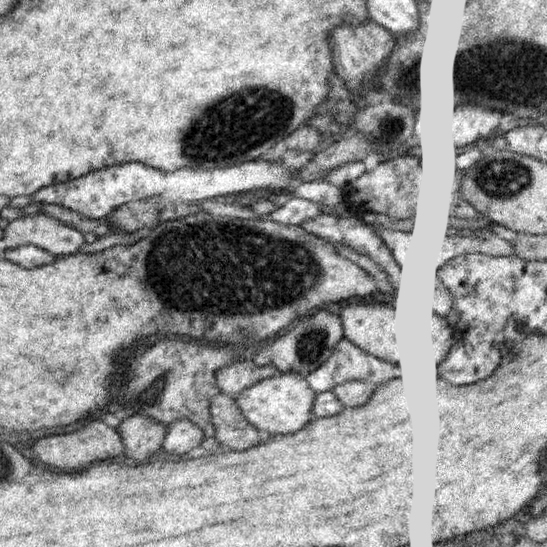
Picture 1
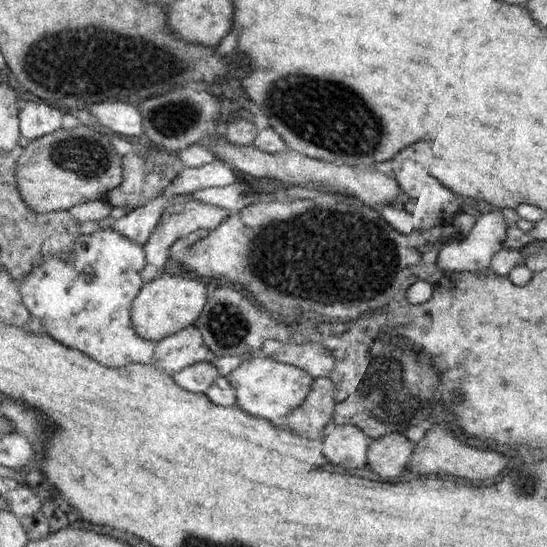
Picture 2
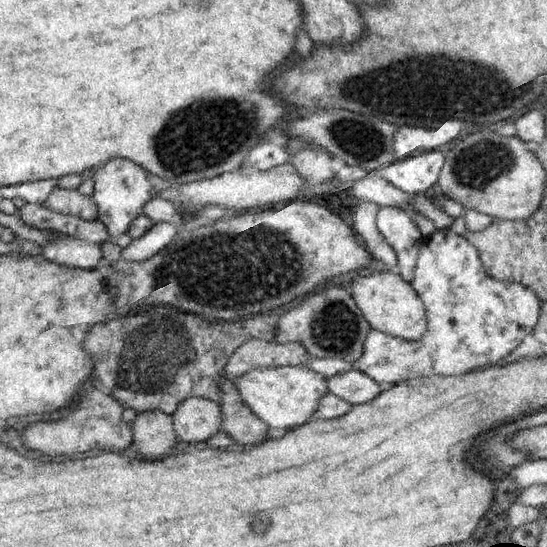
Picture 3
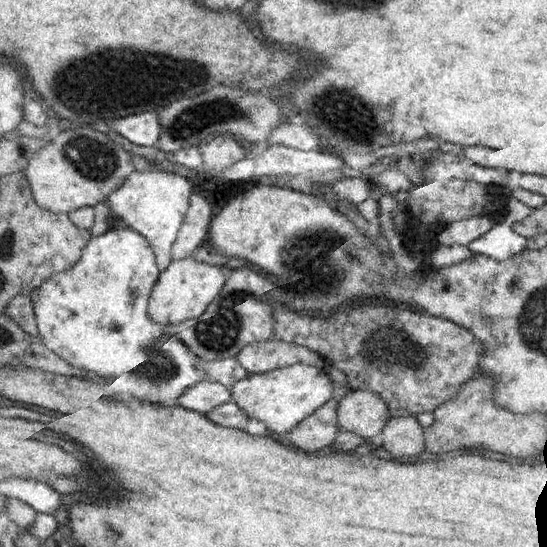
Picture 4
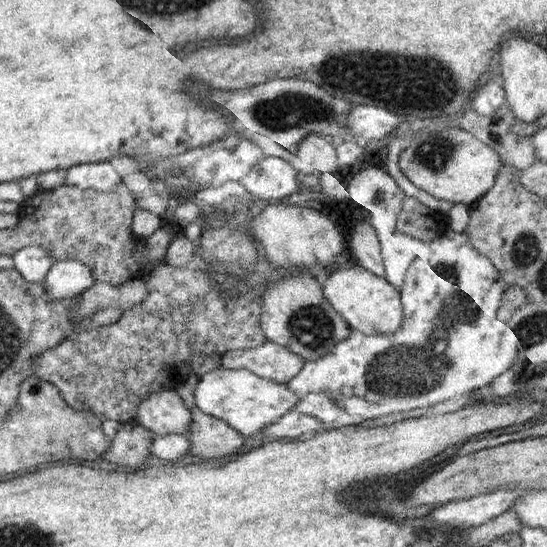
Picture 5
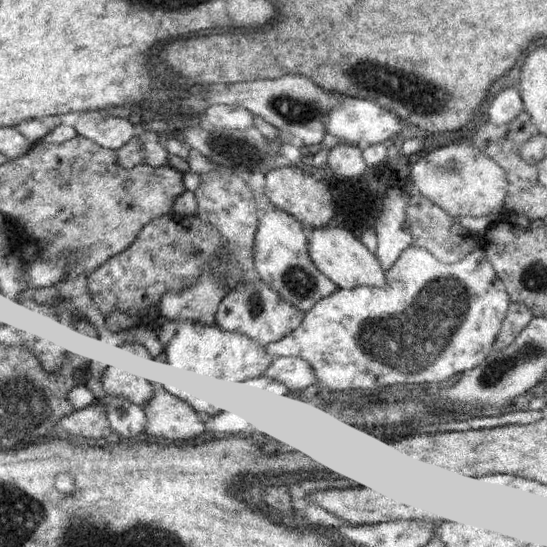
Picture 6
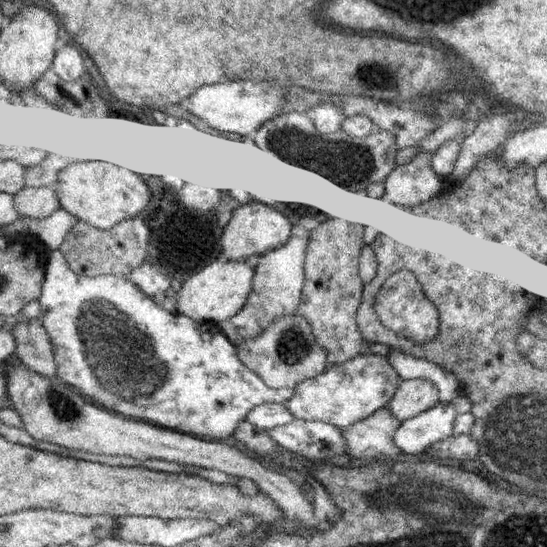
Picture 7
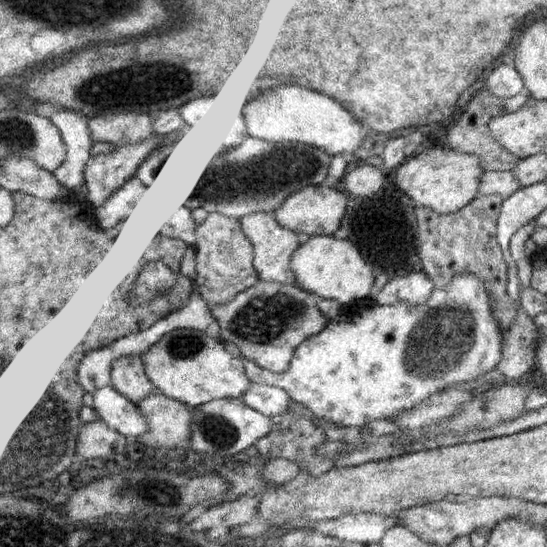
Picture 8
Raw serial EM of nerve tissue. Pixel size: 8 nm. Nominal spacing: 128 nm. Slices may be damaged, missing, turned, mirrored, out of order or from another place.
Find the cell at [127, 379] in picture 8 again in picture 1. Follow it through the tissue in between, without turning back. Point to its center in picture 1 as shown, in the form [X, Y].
[182, 436]

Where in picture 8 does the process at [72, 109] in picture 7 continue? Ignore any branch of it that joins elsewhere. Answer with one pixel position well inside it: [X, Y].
[469, 135]

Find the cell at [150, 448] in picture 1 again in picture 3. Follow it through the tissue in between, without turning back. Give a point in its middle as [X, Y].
[152, 433]

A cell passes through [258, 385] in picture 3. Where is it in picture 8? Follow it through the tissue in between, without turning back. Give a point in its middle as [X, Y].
[187, 365]

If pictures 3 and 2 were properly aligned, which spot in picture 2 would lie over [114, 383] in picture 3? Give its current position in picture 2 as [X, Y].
[439, 405]

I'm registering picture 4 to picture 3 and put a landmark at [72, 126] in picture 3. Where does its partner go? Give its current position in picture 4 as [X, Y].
[464, 105]

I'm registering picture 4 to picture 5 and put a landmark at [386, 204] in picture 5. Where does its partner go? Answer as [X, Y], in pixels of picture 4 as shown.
[151, 207]

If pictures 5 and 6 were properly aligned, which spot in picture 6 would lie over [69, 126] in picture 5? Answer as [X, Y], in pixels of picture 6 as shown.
[74, 87]

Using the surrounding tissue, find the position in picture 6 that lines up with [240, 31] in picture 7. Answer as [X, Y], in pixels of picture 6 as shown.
[333, 32]

